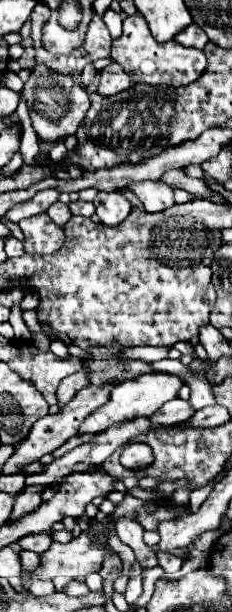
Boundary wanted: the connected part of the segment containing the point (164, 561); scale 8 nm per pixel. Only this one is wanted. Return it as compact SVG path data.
M156 552L156 558L158 558L158 566L164 570L164 572L178 572L186 560L186 554L180 556L180 554L166 554L166 552Z

